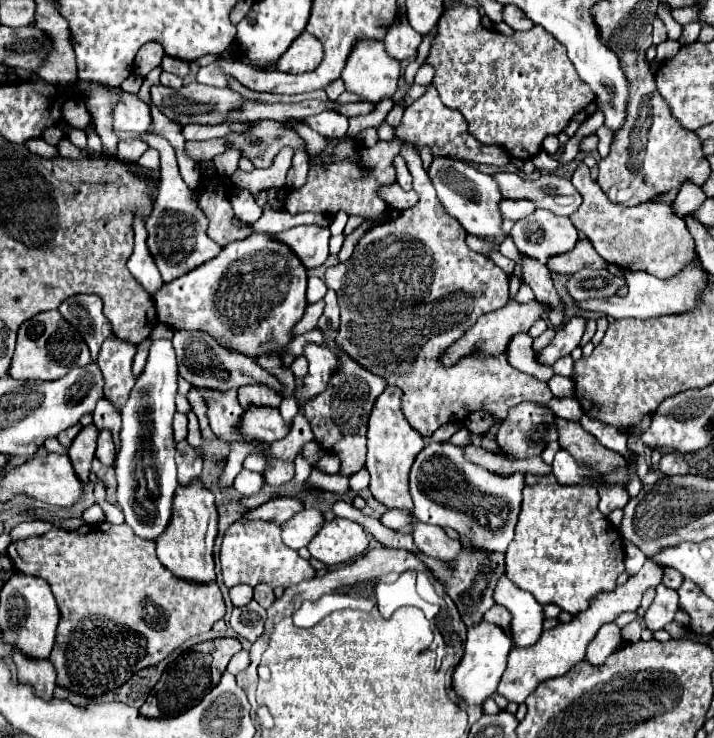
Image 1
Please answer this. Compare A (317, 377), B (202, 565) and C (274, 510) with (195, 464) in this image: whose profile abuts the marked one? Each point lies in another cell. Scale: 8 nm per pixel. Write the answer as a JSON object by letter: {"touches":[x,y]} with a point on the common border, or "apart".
{"A":"apart","B":{"touches":[189,482]},"C":"apart"}

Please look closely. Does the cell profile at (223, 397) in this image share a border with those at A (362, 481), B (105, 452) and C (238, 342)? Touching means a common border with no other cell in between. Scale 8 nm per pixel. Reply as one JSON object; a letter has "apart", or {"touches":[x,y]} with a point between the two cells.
{"A":"apart","B":"apart","C":"apart"}

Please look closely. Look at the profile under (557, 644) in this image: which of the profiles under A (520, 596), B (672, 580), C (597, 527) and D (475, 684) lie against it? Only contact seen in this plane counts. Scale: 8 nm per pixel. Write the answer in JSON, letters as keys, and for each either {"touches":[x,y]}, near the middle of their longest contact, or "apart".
{"A":{"touches":[531,645]},"B":{"touches":[662,575]},"C":{"touches":[594,597]},"D":{"touches":[504,670]}}

